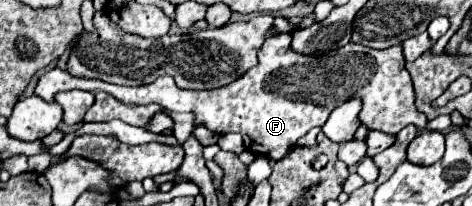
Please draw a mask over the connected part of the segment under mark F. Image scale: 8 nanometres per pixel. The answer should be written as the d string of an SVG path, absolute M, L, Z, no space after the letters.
M278 34L272 36L270 40L264 42L264 48L260 48L260 62L256 68L250 68L236 84L230 84L228 88L216 88L216 90L180 90L170 76L162 76L160 80L146 84L146 86L116 86L92 78L80 78L72 76L68 70L54 68L46 72L34 90L40 98L46 102L52 102L56 92L62 90L90 90L90 92L108 92L110 96L118 98L124 104L132 106L148 106L148 104L160 104L172 112L194 112L196 114L196 124L208 126L216 134L226 134L226 132L240 132L244 138L244 146L254 152L254 154L264 154L272 160L282 160L288 150L314 126L324 126L328 120L330 112L344 104L350 98L360 98L362 100L362 110L360 110L360 122L372 130L388 132L388 134L398 134L404 126L414 124L418 130L438 130L444 132L450 126L450 116L440 116L436 120L428 120L416 106L414 106L414 88L412 88L412 78L408 76L406 70L406 60L402 54L402 46L392 46L386 50L374 50L362 44L346 44L344 48L338 48L334 52L328 52L324 56L300 56L290 50L290 34Z

